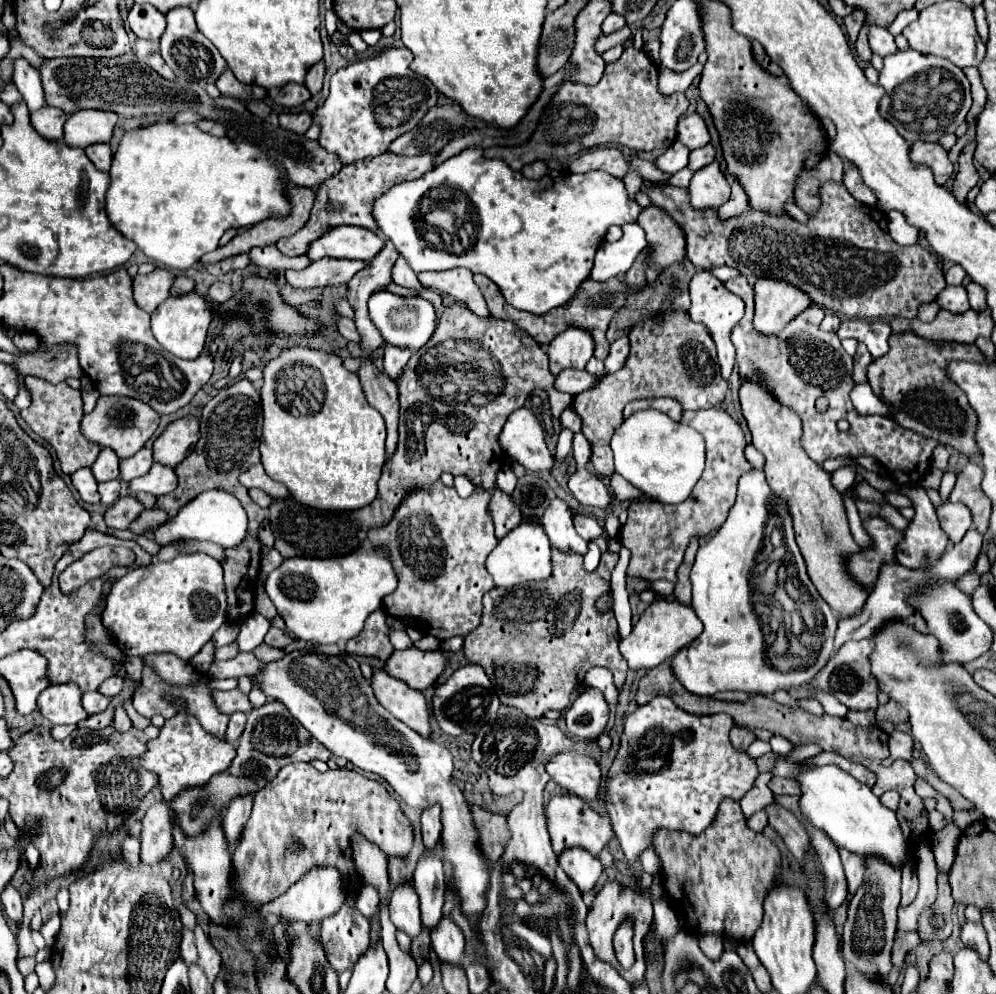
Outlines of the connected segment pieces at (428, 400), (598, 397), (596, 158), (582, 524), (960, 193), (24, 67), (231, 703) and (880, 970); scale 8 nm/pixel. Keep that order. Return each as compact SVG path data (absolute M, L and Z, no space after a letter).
M453 304L445 308L431 340L413 352L411 360L403 368L403 374L395 380L399 390L399 442L395 456L391 456L379 480L379 494L377 498L357 510L317 510L303 506L287 496L285 500L273 500L269 508L269 522L275 534L275 550L283 558L335 558L347 556L349 552L359 550L359 546L367 540L367 532L371 528L385 526L399 504L415 490L429 490L429 486L443 474L449 472L453 476L467 476L475 486L483 490L493 490L495 474L501 470L505 462L505 454L499 448L499 432L509 418L511 412L521 408L529 394L537 388L543 390L555 382L555 376L549 372L547 354L541 346L527 336L515 324L495 318L479 318L469 308L461 304Z
M667 312L663 322L655 322L653 318L637 324L631 332L631 354L625 362L625 366L609 376L605 376L593 390L581 392L579 396L575 396L575 410L583 420L583 434L585 438L591 442L593 448L593 468L603 474L609 476L613 474L613 452L609 448L609 440L615 432L615 428L621 426L623 418L621 412L625 408L625 404L629 404L631 400L637 398L657 398L657 396L669 396L675 398L677 402L681 402L683 410L701 410L701 408L713 408L717 404L723 402L725 394L727 394L727 382L719 376L719 366L717 366L717 352L715 352L715 342L709 334L709 330L703 324L697 324L689 318L689 314L685 312Z
M599 148L581 154L569 164L570 173L586 173L591 170L605 170L611 176L623 178L625 172L629 170L629 162L617 148Z
M575 516L575 530L587 542L603 536L603 528L599 526L599 522L589 516Z
M969 142L961 156L959 156L959 172L955 176L955 182L953 182L953 196L959 200L959 202L965 202L969 190L977 184L979 176L977 176L977 170L973 166L973 152L977 148L977 142Z
M17 58L13 62L13 82L17 90L21 92L23 100L29 106L29 112L35 112L37 108L43 108L43 88L39 80L37 68L33 68L25 58Z
M239 688L227 690L227 692L215 690L215 704L219 704L219 708L223 708L223 712L227 712L227 714L235 714L235 712L247 714L249 710L253 710L249 696L243 694Z
M867 856L865 858L865 878L859 886L857 894L849 902L849 916L843 928L843 960L855 970L875 976L875 978L887 978L891 970L891 946L893 936L897 928L897 910L901 900L901 868L889 864L887 860L879 860L879 856Z

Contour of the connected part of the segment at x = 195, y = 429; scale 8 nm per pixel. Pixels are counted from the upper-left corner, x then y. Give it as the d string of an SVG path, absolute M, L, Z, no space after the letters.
M185 416L171 422L163 434L153 442L153 458L163 466L175 468L183 462L195 448L199 440L199 420L195 416Z

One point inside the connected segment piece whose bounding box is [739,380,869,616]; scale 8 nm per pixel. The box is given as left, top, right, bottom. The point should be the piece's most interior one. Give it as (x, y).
(819, 519)

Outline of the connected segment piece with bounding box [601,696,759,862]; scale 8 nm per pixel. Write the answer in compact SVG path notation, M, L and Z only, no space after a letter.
M667 696L653 698L625 718L621 744L603 782L601 800L605 802L611 824L629 862L635 862L639 854L651 846L651 840L659 830L685 830L689 834L701 834L713 822L721 800L741 800L751 790L759 772L755 760L751 760L745 752L735 752L731 748L731 728L733 718L729 714L687 714Z

